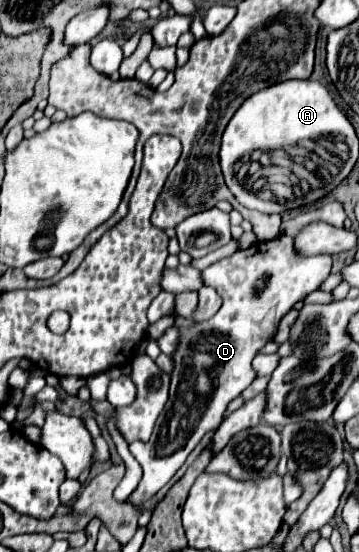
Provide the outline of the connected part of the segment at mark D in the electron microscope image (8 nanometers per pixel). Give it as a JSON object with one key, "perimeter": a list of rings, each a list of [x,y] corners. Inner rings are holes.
{"perimeter":[[[289,235],[255,243],[249,249],[223,257],[201,271],[201,281],[223,297],[223,305],[211,319],[199,321],[189,329],[179,329],[177,349],[171,355],[173,373],[165,411],[157,419],[155,431],[147,443],[135,441],[129,445],[131,455],[143,467],[143,479],[131,493],[131,503],[153,497],[185,463],[201,437],[223,421],[229,401],[241,395],[255,381],[257,373],[251,361],[261,347],[273,339],[281,317],[311,291],[317,291],[329,277],[329,271],[329,255],[293,257]],[[199,357],[203,357],[203,363]]]}

